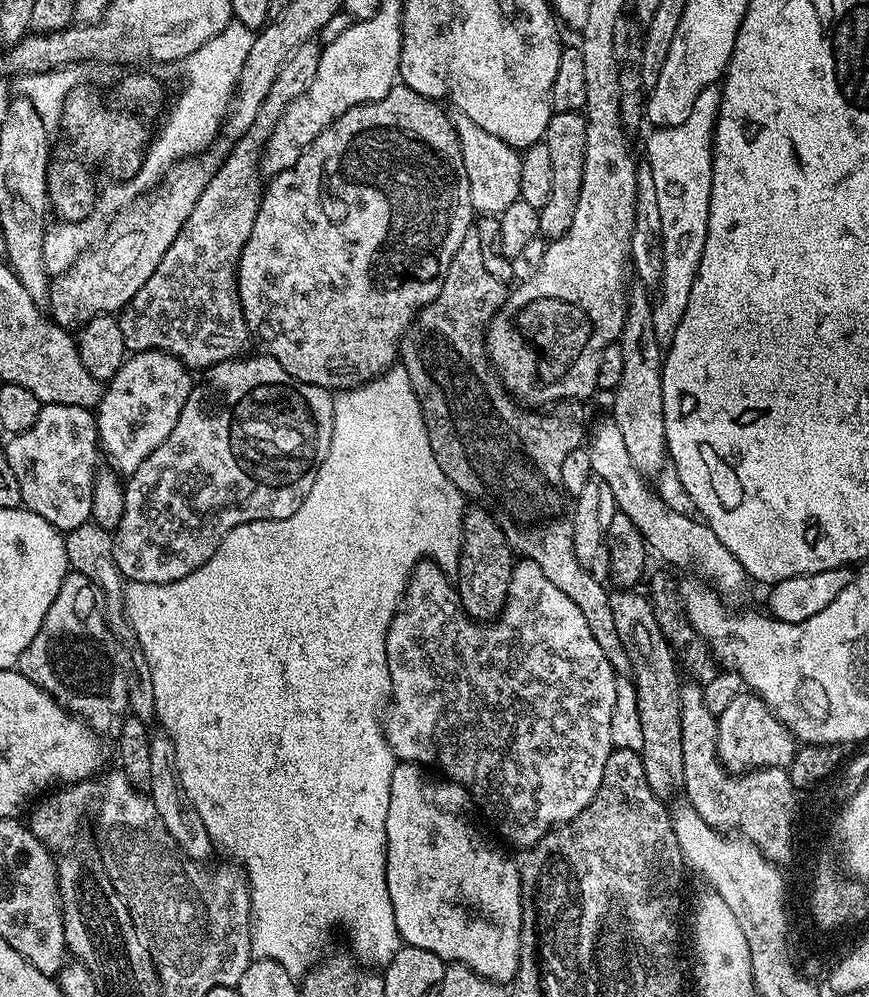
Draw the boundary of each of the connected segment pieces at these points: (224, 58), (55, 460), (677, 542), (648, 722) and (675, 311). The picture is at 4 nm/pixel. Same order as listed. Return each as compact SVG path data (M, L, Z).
M233 19L218 35L210 38L206 46L194 50L194 54L188 56L183 65L184 89L173 104L171 101L163 117L164 125L162 120L154 139L149 143L148 151L144 153L144 162L136 175L123 182L116 182L120 184L108 184L105 188L103 185L92 215L85 220L60 222L57 223L57 228L56 225L49 227L44 233L42 254L49 277L55 278L70 270L78 257L99 240L109 219L155 188L167 176L173 164L198 156L215 145L212 143L216 136L218 140L221 135L224 118L228 115L228 105L236 95L236 83L242 74L242 65L246 63L246 54L250 54L253 39L253 29L242 26L242 22Z
M45 404L43 405L43 407L41 407L40 413L38 414L38 422L34 422L34 426L30 426L30 430L15 433L15 435L13 435L9 440L12 441L10 441L8 445L2 448L2 453L4 454L6 459L9 460L10 467L12 470L14 470L15 477L18 478L18 487L21 490L21 505L23 505L23 507L25 508L29 508L29 510L32 511L34 514L38 514L42 518L46 518L46 522L50 522L50 526L54 526L60 531L61 534L73 532L74 530L78 530L78 526L82 526L83 524L89 523L89 521L92 520L92 507L94 506L94 486L96 485L96 477L98 475L98 467L96 468L96 448L98 452L98 445L100 444L100 431L96 429L96 418L93 409L83 408L82 406L78 405Z
M604 412L589 425L586 436L586 447L590 454L590 464L593 475L609 485L617 511L620 511L638 527L647 547L668 563L678 568L694 568L695 575L710 583L726 598L743 592L748 575L741 563L734 558L730 550L723 546L718 536L710 530L708 524L702 520L693 519L690 514L678 514L670 510L660 495L641 475L630 459L630 454L623 442L623 435L619 432L618 422L611 413Z
M616 588L609 591L610 610L614 613L614 626L622 638L622 646L630 654L632 670L630 677L637 692L638 716L642 722L644 749L642 755L646 766L646 780L654 794L668 798L672 788L681 787L682 774L682 702L680 685L682 669L676 653L666 642L658 618L654 618L652 601L640 590Z
M720 88L702 90L690 118L673 128L656 128L648 140L646 159L653 168L658 190L659 217L662 218L662 274L658 285L660 297L652 305L654 334L662 346L671 345L672 335L686 314L690 290L698 274L710 214L712 189L712 135L716 133L716 115L720 109Z

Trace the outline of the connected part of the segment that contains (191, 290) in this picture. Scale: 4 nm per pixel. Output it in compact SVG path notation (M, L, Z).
M310 39L298 46L286 66L278 70L278 78L274 78L254 122L250 122L250 130L246 130L246 134L242 134L242 138L231 145L232 153L223 157L220 169L214 178L210 178L206 190L202 190L202 198L198 198L194 210L190 210L190 218L186 218L182 230L178 230L178 238L174 238L170 250L162 254L158 270L146 278L146 286L142 286L142 290L138 290L138 294L134 294L134 298L130 298L130 302L119 313L122 338L129 353L169 352L177 356L189 370L207 370L227 360L243 357L251 349L248 347L254 344L254 337L242 314L240 295L236 293L236 264L246 246L246 238L250 238L254 230L254 218L258 214L262 195L260 160L264 156L264 147L266 142L270 142L270 134L274 134L274 126L278 126L278 118L282 118L286 106L302 95L310 82L314 82L322 51L321 45L316 43L315 39Z

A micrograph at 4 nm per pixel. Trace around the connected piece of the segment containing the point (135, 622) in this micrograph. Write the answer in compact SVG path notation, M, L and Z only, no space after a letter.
M393 366L385 370L381 376L376 376L370 382L359 384L356 388L346 388L335 393L332 405L334 406L334 418L332 419L332 441L330 450L326 454L326 462L318 470L318 478L314 478L314 486L310 486L310 494L290 514L290 518L285 520L255 520L246 522L242 526L234 526L226 538L214 550L214 554L198 570L186 574L186 578L178 578L174 582L165 584L147 584L133 580L125 587L124 603L122 612L128 615L128 620L132 623L132 632L136 635L136 640L140 643L140 648L144 651L144 660L148 663L148 672L152 675L152 700L156 703L156 714L160 718L163 729L168 737L174 742L174 754L176 755L176 772L180 775L182 790L186 798L198 810L198 815L202 817L202 822L206 825L206 830L210 834L213 845L217 849L225 848L229 852L231 859L243 868L248 876L250 886L250 902L252 903L252 955L257 960L273 960L286 970L286 974L300 978L304 973L317 963L316 948L320 948L328 940L328 935L335 928L345 928L348 931L348 940L352 943L351 951L357 960L365 966L386 966L398 954L402 946L398 926L394 922L394 906L390 902L390 890L386 884L386 810L390 810L390 778L394 775L394 766L398 763L396 756L392 753L392 747L386 742L384 737L384 726L382 723L382 709L389 703L392 695L392 679L390 678L390 666L388 665L388 655L386 654L386 638L390 630L390 624L397 612L402 607L404 591L408 588L408 580L421 560L427 558L439 564L442 571L452 574L460 567L460 543L462 542L462 530L464 529L464 513L466 511L466 497L463 492L458 491L454 482L442 474L442 466L438 466L438 458L434 458L434 450L430 446L428 437L428 427L424 421L424 415L420 409L418 398L410 386L410 378L402 366Z

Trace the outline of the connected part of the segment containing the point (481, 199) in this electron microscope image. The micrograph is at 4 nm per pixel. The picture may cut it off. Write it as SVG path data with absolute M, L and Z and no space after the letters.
M456 114L451 117L451 122L460 143L462 162L466 166L466 178L470 182L473 209L480 214L502 213L512 202L520 199L521 153L506 142L502 142L502 138L470 122L470 118Z

